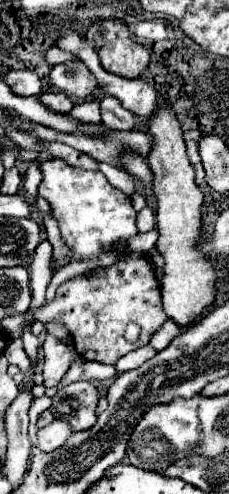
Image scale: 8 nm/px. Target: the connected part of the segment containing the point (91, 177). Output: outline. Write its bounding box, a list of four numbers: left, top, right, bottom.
[40,158,138,260]

